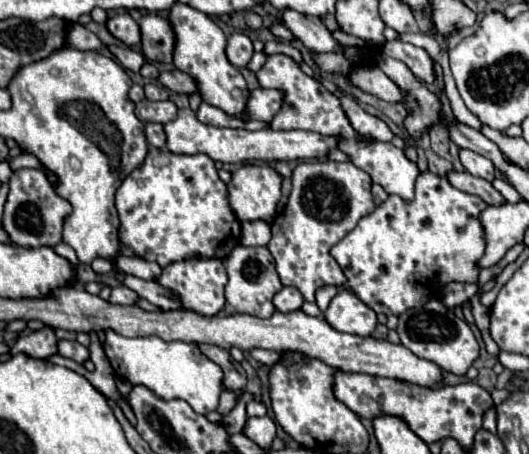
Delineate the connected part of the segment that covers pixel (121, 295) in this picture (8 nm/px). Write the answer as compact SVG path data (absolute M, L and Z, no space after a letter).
M116 286L112 288L112 294L110 294L110 302L112 304L122 304L122 306L128 306L128 304L136 304L138 302L138 294L126 286Z

